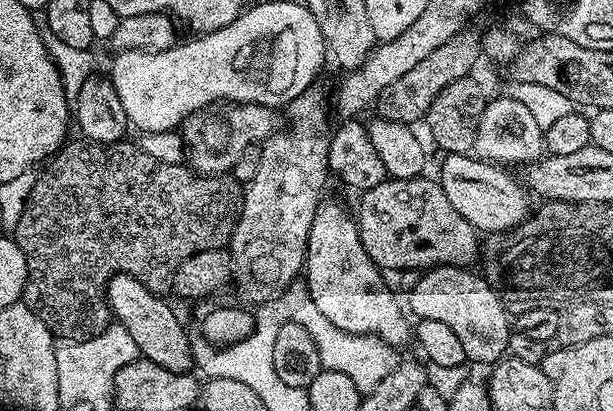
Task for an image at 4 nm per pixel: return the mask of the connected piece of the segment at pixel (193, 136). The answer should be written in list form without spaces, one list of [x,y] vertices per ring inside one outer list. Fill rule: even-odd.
[[[214,103],[190,113],[182,123],[182,144],[192,171],[202,176],[227,173],[246,146],[261,145],[272,135],[272,114],[273,109],[266,105],[240,103]]]

